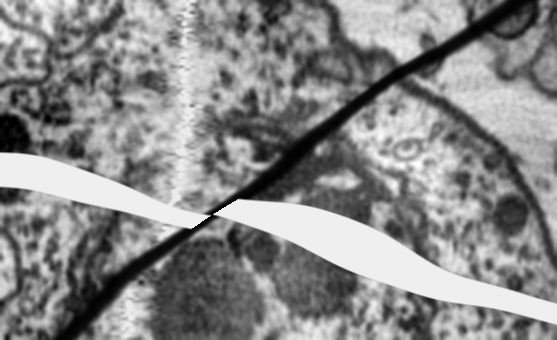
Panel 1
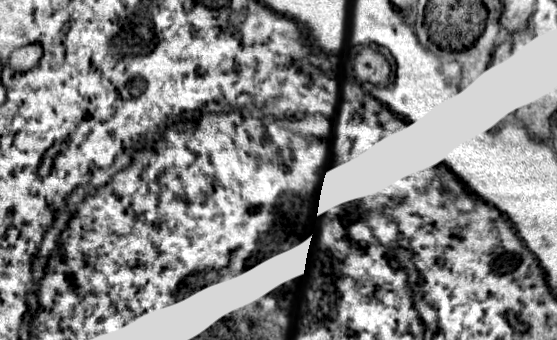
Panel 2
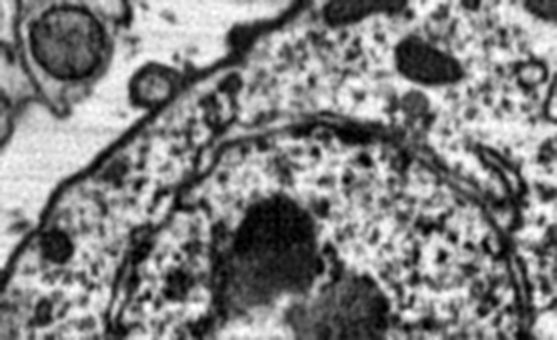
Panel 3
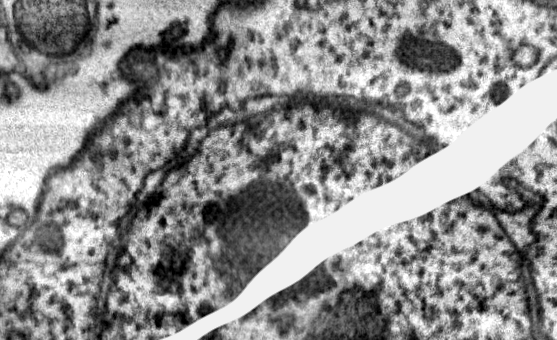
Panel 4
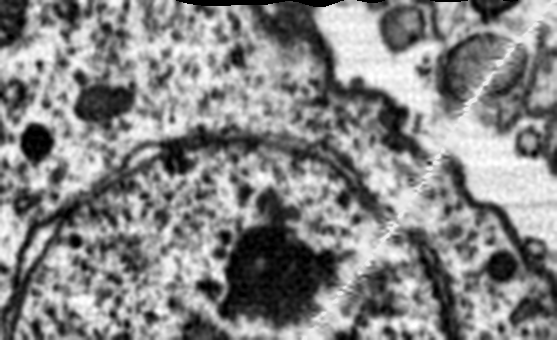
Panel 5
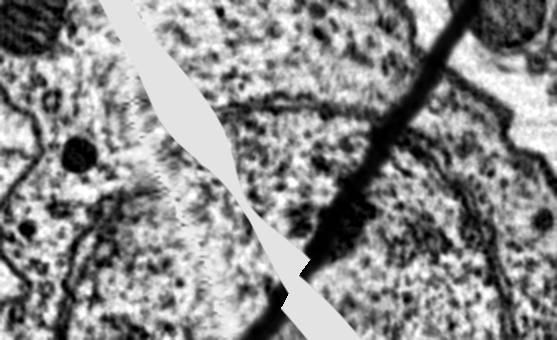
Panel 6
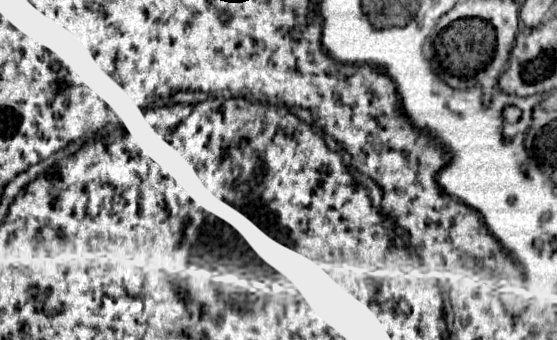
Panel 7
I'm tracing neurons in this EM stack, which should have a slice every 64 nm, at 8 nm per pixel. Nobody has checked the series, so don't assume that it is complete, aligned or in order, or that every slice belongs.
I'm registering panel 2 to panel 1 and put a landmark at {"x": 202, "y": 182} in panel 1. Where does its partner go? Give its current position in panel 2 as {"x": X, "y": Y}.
{"x": 184, "y": 202}

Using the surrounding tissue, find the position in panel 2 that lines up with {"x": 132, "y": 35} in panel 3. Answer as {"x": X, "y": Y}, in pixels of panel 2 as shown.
{"x": 391, "y": 11}

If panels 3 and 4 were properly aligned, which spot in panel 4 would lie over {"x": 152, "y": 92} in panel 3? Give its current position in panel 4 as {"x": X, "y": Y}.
{"x": 139, "y": 74}

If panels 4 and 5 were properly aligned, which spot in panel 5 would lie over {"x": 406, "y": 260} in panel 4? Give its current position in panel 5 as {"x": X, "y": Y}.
{"x": 148, "y": 279}

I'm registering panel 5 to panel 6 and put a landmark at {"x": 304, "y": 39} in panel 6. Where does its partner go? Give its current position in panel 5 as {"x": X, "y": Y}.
{"x": 228, "y": 73}

